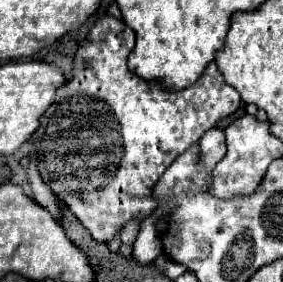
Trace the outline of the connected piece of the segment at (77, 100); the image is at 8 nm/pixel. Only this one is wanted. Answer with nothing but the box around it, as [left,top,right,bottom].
[33,16,241,242]

